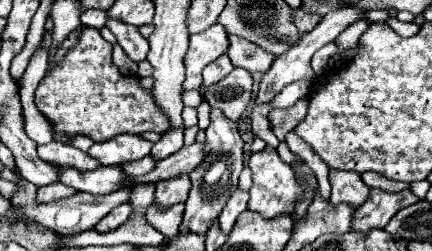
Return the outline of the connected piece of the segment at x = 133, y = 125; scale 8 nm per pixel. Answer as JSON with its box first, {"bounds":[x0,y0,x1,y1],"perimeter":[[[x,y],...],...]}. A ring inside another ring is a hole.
{"bounds":[35,26,166,144],"perimeter":[[[84,26],[78,44],[70,48],[58,66],[40,82],[35,104],[52,124],[52,138],[62,144],[70,144],[78,134],[94,142],[104,142],[124,132],[166,132],[166,118],[158,112],[150,90],[140,88],[136,76],[120,74],[112,62],[112,44],[108,44],[98,30],[88,26]]]}

